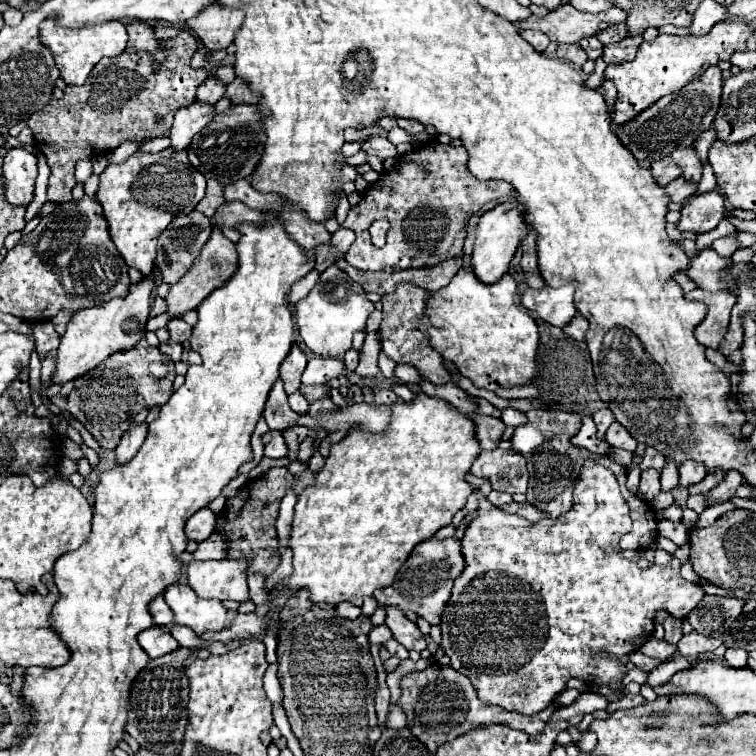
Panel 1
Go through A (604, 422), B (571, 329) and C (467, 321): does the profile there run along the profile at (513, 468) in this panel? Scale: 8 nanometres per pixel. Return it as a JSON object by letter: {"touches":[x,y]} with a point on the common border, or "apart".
{"A":"apart","B":"apart","C":"apart"}

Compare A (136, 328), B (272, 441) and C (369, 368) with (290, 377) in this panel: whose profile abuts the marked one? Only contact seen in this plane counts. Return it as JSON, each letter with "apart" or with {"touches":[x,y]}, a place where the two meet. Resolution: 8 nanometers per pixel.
{"A":"apart","B":"apart","C":"apart"}

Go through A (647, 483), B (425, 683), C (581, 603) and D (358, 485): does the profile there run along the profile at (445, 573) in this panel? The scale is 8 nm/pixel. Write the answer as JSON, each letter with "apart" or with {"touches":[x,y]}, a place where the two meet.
{"A":"apart","B":"apart","C":{"touches":[454,581]},"D":{"touches":[402,564]}}

